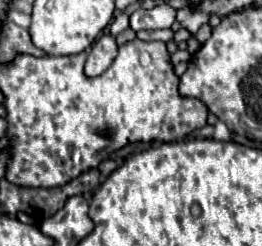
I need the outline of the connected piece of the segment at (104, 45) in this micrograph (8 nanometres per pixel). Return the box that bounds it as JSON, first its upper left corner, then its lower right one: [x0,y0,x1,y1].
[84,35,118,77]

